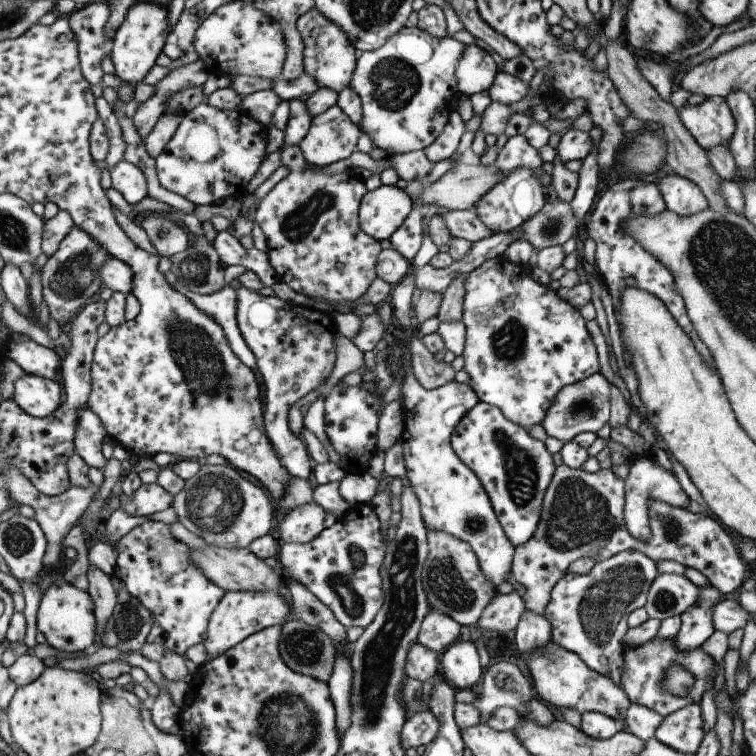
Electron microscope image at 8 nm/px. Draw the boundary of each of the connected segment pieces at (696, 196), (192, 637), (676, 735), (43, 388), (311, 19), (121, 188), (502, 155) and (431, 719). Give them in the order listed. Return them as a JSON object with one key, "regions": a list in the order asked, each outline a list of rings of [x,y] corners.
{"regions":[[[[670,174],[658,180],[657,185],[666,209],[678,216],[692,216],[709,208],[708,200],[700,187],[679,174]]],[[[146,521],[120,538],[115,550],[118,557],[113,575],[152,614],[155,624],[165,633],[166,646],[184,656],[188,647],[202,643],[208,620],[226,591],[196,568],[190,558],[192,549],[172,535],[170,524]]],[[[688,704],[665,716],[656,729],[655,737],[658,742],[678,752],[694,755],[704,738],[703,724],[700,704]]],[[[25,373],[14,382],[11,399],[30,416],[44,419],[56,412],[58,406],[62,404],[60,385],[60,382]]],[[[312,6],[296,21],[296,26],[304,40],[304,74],[314,76],[318,86],[340,92],[348,87],[352,74],[356,69],[359,52],[348,40],[344,30]]],[[[120,161],[110,169],[111,187],[118,190],[129,204],[138,204],[148,194],[144,172],[136,164]]],[[[519,134],[508,139],[498,153],[494,165],[500,172],[509,172],[518,167],[528,167],[536,170],[543,165],[543,162],[538,155],[538,150],[528,144],[525,135]]],[[[424,711],[410,716],[402,726],[400,732],[400,744],[402,748],[418,748],[418,746],[427,746],[430,744],[440,730],[440,722],[432,712]]]]}

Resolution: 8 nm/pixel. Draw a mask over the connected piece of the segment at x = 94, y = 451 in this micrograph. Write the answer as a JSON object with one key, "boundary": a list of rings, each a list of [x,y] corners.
{"boundary":[[[90,409],[78,412],[78,424],[74,434],[76,454],[88,464],[89,468],[101,469],[106,466],[106,459],[102,455],[102,443],[108,437],[108,432],[98,418]]]}

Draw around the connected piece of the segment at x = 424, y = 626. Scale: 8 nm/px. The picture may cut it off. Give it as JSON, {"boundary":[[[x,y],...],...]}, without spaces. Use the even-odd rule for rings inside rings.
{"boundary":[[[431,610],[422,621],[417,642],[435,653],[443,652],[460,636],[460,627],[453,618]]]}

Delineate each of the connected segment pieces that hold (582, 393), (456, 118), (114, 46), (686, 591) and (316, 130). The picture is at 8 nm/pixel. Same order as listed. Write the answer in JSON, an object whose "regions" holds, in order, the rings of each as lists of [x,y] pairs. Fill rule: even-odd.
{"regions":[[[[602,373],[593,374],[574,384],[560,388],[560,392],[552,400],[552,404],[546,412],[545,420],[542,420],[547,436],[554,436],[562,442],[568,442],[580,433],[593,432],[596,434],[610,420],[610,396],[610,383]]],[[[457,110],[451,112],[442,134],[423,150],[426,158],[433,163],[450,158],[458,148],[460,138],[462,138],[464,132],[465,118],[461,117]]],[[[140,2],[128,8],[124,22],[110,40],[110,59],[116,70],[115,75],[124,84],[138,86],[150,68],[157,64],[157,58],[163,52],[166,38],[172,32],[168,20],[168,8],[164,4],[154,4],[154,2]]],[[[659,573],[648,590],[645,604],[649,618],[659,621],[680,617],[696,604],[700,590],[684,575]]],[[[334,105],[313,117],[299,147],[308,164],[330,166],[356,151],[356,143],[362,134],[360,127],[338,105]]]]}

